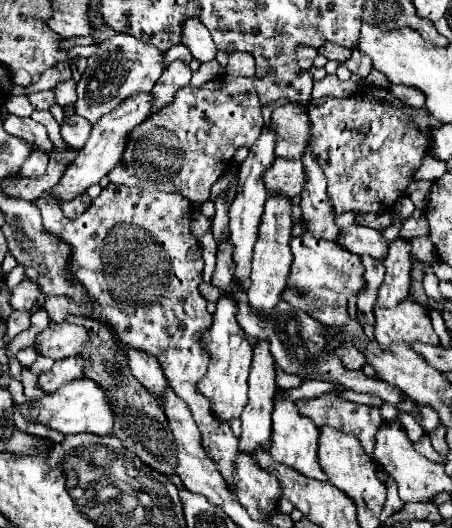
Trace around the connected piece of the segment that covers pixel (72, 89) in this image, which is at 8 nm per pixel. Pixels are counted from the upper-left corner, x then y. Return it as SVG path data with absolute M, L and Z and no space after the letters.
M72 79L66 83L60 83L54 91L56 91L56 103L62 107L76 101L76 83Z

